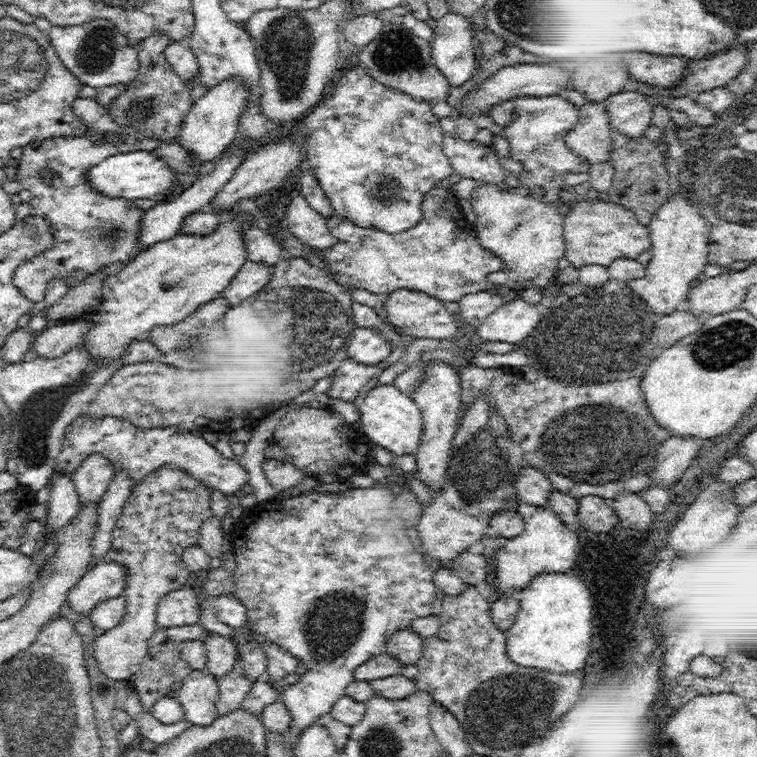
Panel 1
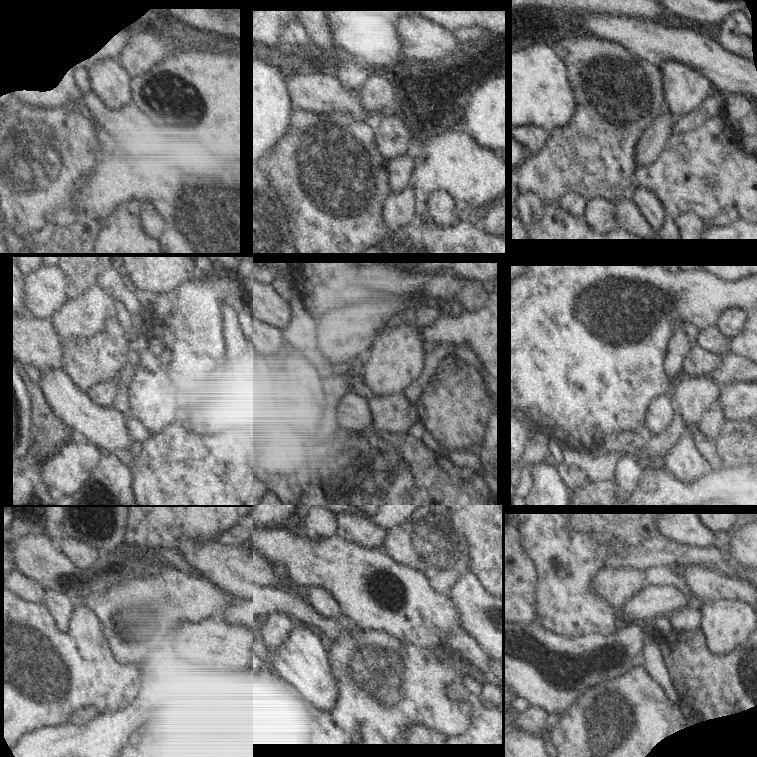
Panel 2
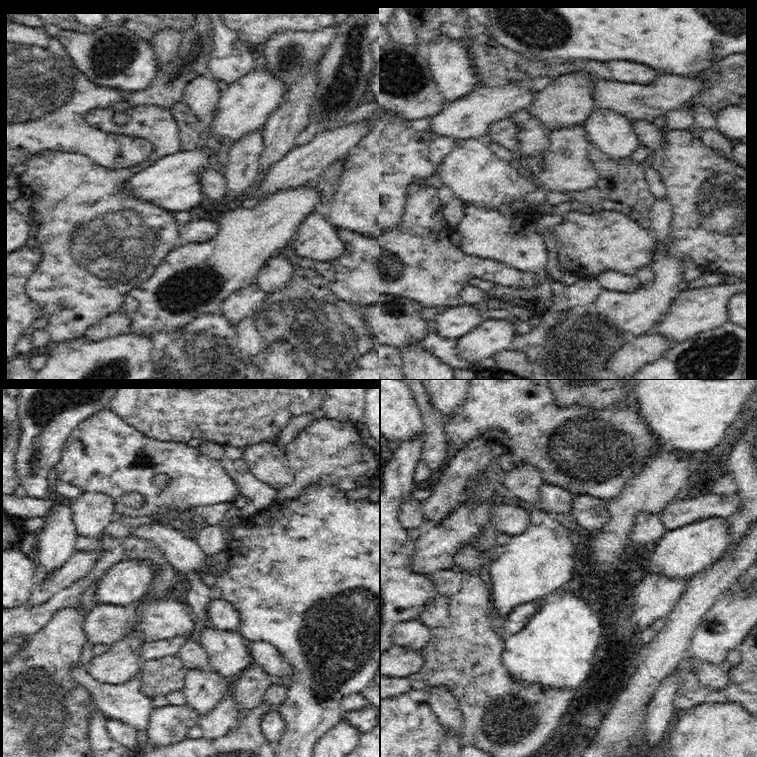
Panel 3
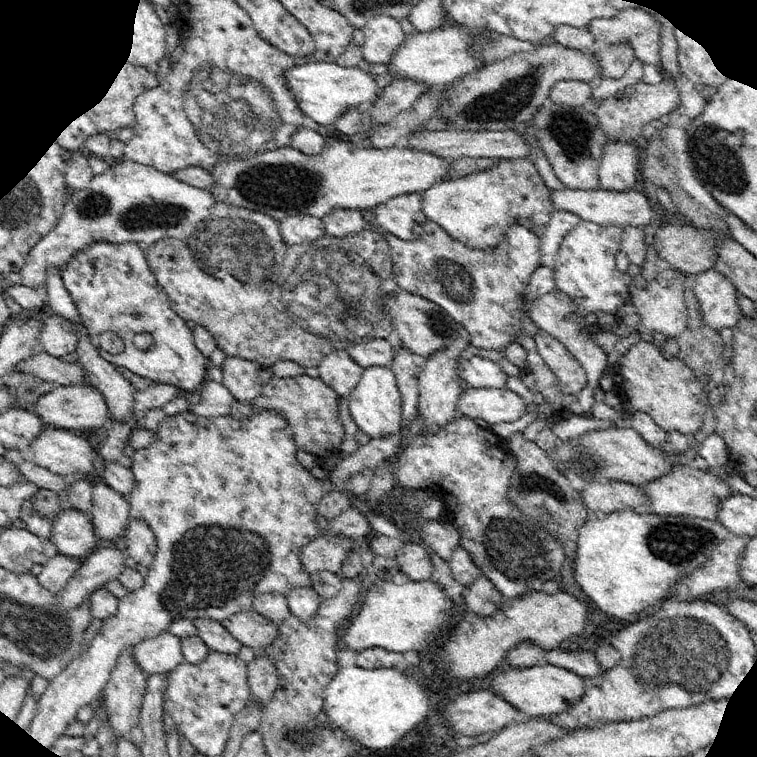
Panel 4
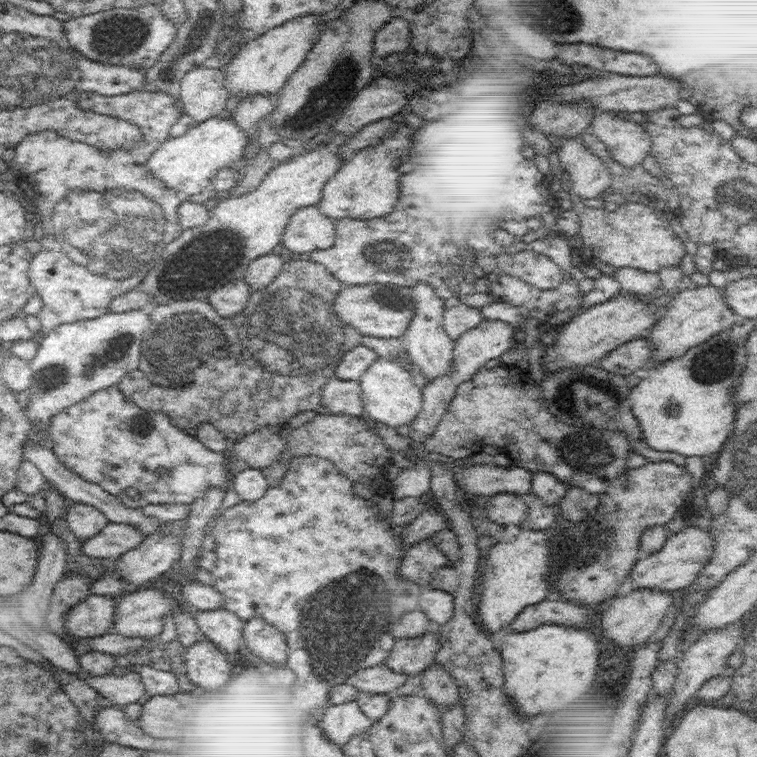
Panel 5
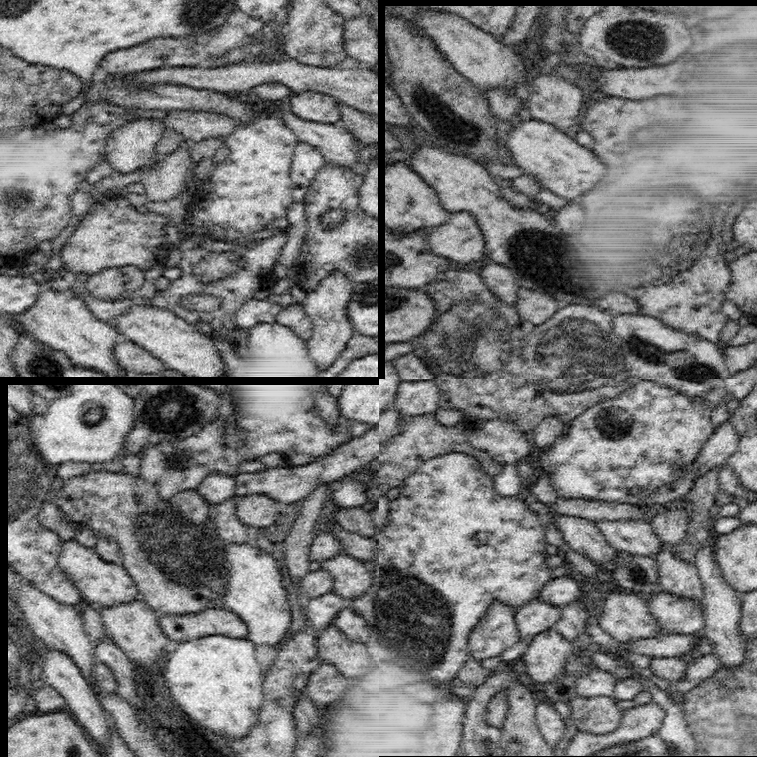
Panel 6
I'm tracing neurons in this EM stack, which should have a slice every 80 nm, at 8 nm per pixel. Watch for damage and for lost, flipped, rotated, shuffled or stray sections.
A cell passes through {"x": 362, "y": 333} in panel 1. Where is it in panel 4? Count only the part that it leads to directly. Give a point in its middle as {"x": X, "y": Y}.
{"x": 378, "y": 353}

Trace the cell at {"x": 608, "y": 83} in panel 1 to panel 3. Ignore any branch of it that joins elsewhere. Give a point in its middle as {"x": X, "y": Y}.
{"x": 568, "y": 102}

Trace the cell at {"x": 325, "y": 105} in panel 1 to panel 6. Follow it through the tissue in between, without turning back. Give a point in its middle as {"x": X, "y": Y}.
{"x": 400, "y": 202}

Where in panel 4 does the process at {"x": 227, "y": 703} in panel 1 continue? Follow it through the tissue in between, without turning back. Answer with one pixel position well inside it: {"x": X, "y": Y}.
{"x": 58, "y": 571}

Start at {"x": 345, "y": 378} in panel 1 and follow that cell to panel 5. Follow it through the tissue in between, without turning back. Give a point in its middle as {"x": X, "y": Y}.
{"x": 340, "y": 397}

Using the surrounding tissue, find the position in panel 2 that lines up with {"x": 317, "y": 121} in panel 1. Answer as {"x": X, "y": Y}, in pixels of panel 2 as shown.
{"x": 186, "y": 558}

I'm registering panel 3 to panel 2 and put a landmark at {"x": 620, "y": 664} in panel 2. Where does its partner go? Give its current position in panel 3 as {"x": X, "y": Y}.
{"x": 22, "y": 467}

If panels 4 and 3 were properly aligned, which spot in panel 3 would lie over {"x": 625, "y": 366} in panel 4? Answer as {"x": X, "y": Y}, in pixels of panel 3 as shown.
{"x": 568, "y": 244}

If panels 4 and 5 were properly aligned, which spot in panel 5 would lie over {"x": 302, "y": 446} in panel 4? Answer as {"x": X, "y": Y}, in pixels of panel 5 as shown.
{"x": 350, "y": 477}

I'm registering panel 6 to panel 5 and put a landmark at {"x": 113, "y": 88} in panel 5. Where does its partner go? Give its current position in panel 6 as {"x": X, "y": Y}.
{"x": 649, "y": 94}

